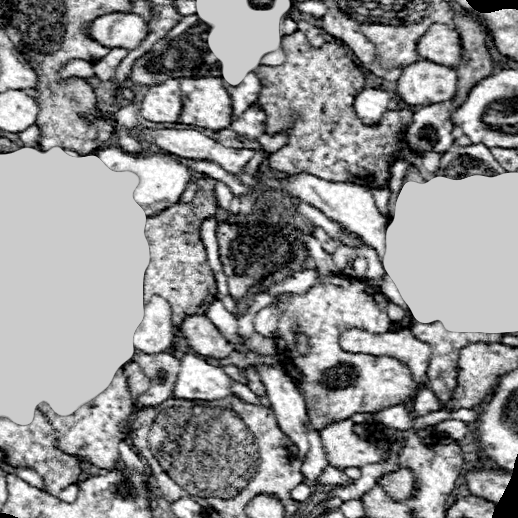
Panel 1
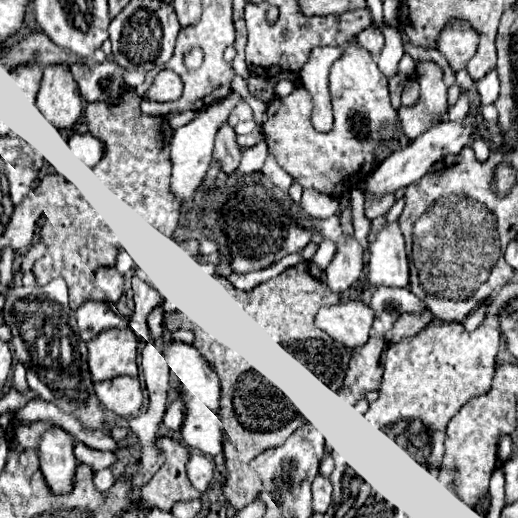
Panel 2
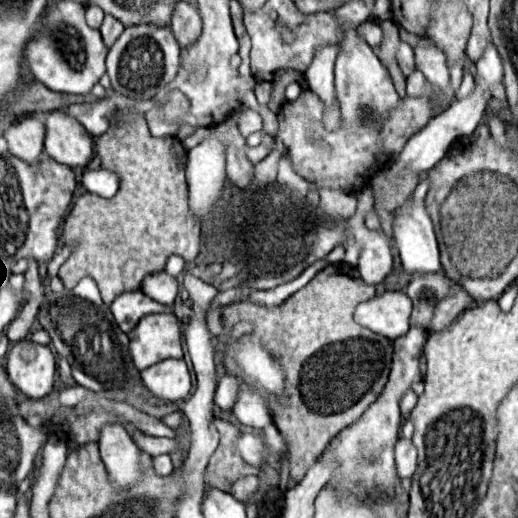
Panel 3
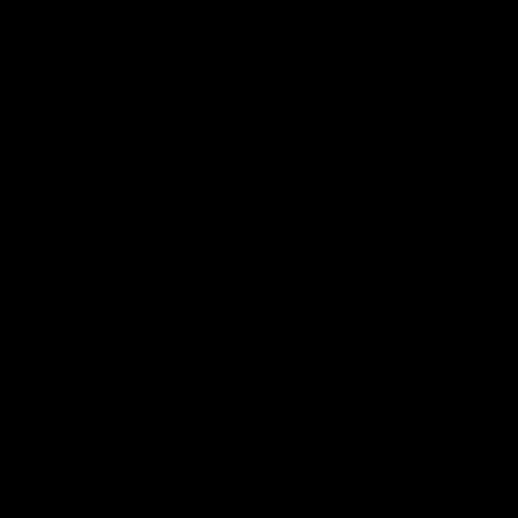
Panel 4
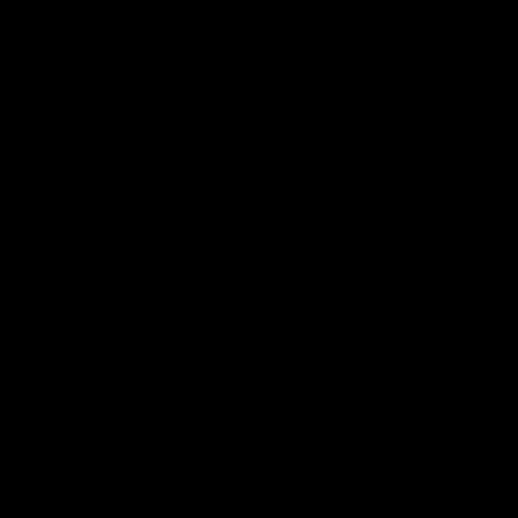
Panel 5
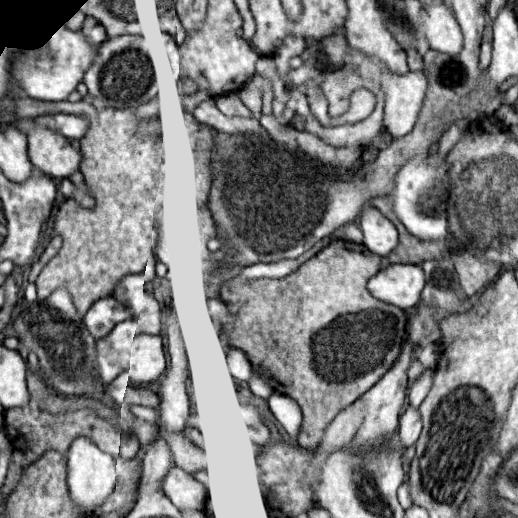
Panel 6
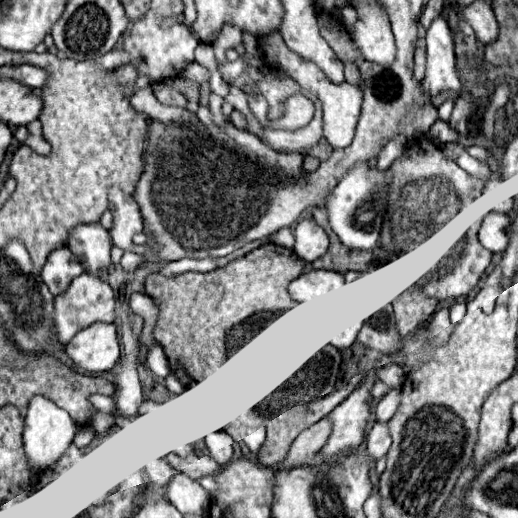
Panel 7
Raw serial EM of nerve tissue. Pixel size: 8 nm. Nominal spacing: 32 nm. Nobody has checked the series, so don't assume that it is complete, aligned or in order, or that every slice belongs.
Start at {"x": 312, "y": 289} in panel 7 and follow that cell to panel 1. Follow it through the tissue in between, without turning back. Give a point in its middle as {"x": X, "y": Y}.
{"x": 150, "y": 330}

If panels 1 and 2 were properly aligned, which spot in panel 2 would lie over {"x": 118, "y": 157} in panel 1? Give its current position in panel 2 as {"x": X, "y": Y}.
{"x": 186, "y": 425}

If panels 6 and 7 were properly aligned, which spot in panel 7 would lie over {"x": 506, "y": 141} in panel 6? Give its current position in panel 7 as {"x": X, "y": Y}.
{"x": 443, "y": 159}

